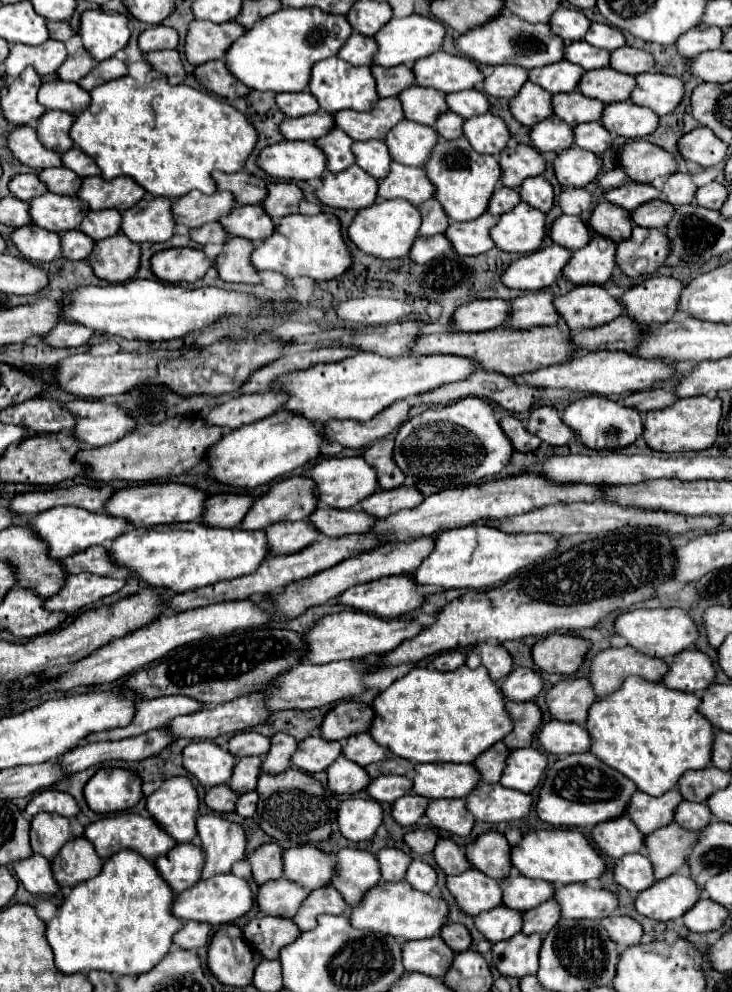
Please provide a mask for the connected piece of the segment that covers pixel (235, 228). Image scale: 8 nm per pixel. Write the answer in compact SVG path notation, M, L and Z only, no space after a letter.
M238 206L220 222L230 232L230 236L242 236L252 242L266 240L276 228L262 206Z

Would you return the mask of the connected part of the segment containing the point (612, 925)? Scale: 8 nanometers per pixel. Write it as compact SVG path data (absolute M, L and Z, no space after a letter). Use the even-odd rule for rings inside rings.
M608 916L602 920L602 926L608 930L610 938L620 946L636 946L642 938L642 926L628 916Z

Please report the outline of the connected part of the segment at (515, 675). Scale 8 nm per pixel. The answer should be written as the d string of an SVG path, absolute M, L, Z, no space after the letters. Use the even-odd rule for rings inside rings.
M514 668L500 684L500 688L508 700L526 702L534 700L540 694L542 678L532 668Z

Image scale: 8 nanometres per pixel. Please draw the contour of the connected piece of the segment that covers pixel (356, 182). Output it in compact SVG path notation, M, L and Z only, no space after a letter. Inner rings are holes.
M352 166L340 174L326 174L324 184L316 190L322 204L344 210L362 210L374 204L378 182L360 166Z

